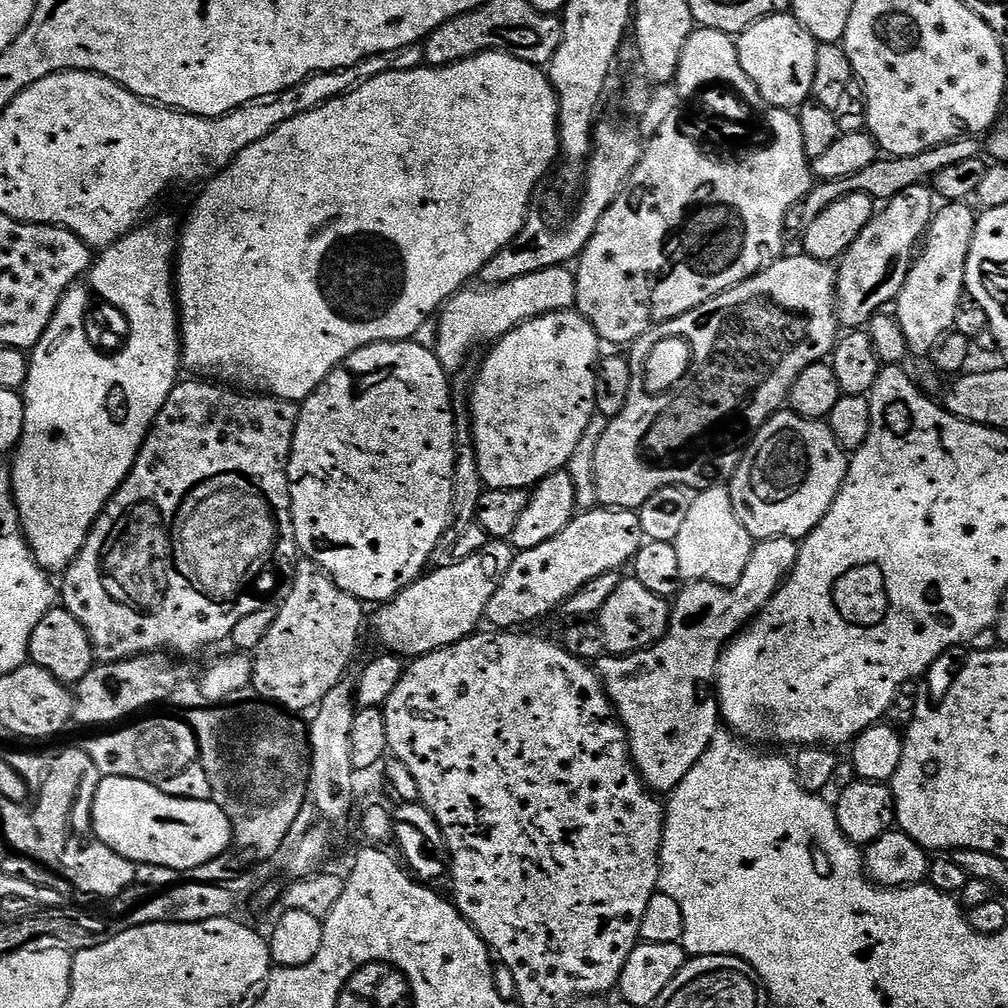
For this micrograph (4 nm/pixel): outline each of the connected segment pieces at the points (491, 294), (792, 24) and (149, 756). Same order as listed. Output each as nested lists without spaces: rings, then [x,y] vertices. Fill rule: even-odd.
[[[564,266],[535,271],[506,283],[479,287],[461,289],[448,300],[437,317],[434,351],[440,365],[449,374],[455,374],[463,366],[475,343],[495,342],[527,320],[546,313],[569,311],[576,303],[575,273]]]
[[[777,14],[755,20],[736,40],[742,70],[750,74],[750,82],[758,86],[764,104],[773,108],[799,109],[812,95],[814,54],[818,41],[802,27],[795,16]]]
[[[160,716],[157,720],[131,724],[105,731],[108,732],[105,736],[83,741],[84,752],[94,758],[94,766],[98,766],[101,777],[117,776],[159,782],[170,778],[170,774],[178,774],[178,770],[186,770],[186,766],[197,763],[196,733],[183,719],[171,720],[168,716]]]

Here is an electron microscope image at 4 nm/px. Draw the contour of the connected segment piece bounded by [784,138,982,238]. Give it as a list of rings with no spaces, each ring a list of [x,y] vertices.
[[[969,138],[967,140],[955,140],[934,146],[930,150],[922,150],[922,154],[910,154],[909,156],[889,156],[887,158],[877,158],[866,166],[866,170],[858,170],[858,174],[843,176],[837,180],[826,180],[817,183],[806,193],[802,203],[794,205],[786,214],[784,223],[785,233],[789,237],[803,237],[807,224],[814,222],[826,206],[831,206],[833,202],[838,202],[846,194],[864,192],[877,202],[887,202],[895,198],[900,192],[904,192],[910,186],[918,186],[925,183],[929,178],[935,178],[946,166],[954,166],[958,162],[966,162],[966,158],[980,156],[982,144],[979,139]]]

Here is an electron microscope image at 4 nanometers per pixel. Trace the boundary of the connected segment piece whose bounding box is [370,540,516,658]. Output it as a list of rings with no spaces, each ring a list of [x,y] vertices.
[[[492,540],[486,554],[448,562],[421,575],[391,602],[375,609],[376,617],[373,620],[371,617],[370,628],[376,631],[384,647],[381,649],[401,658],[415,658],[457,644],[459,640],[473,635],[481,627],[490,598],[494,598],[494,590],[498,590],[515,557],[516,552],[508,540]]]

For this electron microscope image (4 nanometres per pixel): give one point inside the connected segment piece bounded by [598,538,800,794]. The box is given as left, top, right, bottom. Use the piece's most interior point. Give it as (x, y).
(665, 696)

